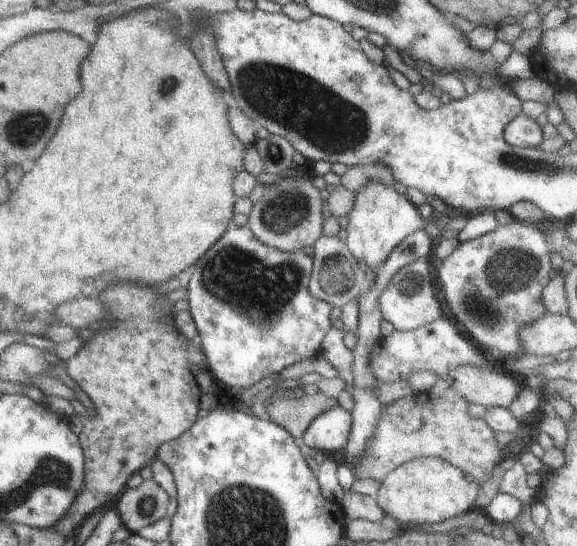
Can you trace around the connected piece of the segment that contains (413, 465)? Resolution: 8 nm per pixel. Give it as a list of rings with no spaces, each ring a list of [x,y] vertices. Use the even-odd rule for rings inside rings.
[[[415,457],[395,467],[374,493],[375,502],[384,515],[390,516],[402,525],[437,524],[442,520],[459,516],[474,505],[479,485],[471,475],[452,467],[443,459]]]

